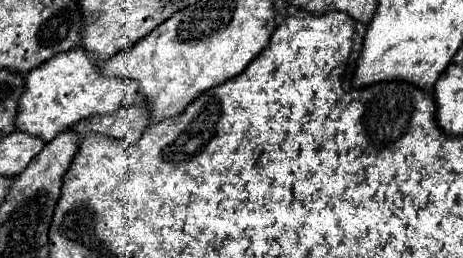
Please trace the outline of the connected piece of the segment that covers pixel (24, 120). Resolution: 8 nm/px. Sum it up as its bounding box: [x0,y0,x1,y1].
[16,48,138,142]

